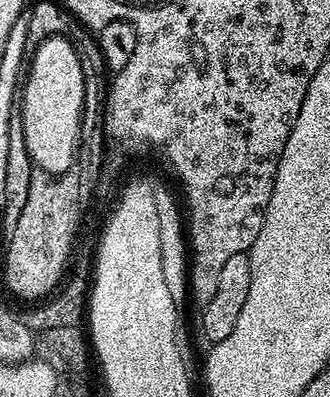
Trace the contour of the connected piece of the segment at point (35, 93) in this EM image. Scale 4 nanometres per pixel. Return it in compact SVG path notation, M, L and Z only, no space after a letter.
M62 35L41 38L38 49L30 56L30 70L22 87L24 140L28 155L39 170L51 175L65 175L73 170L72 162L77 162L80 146L83 99L83 65L71 41Z

